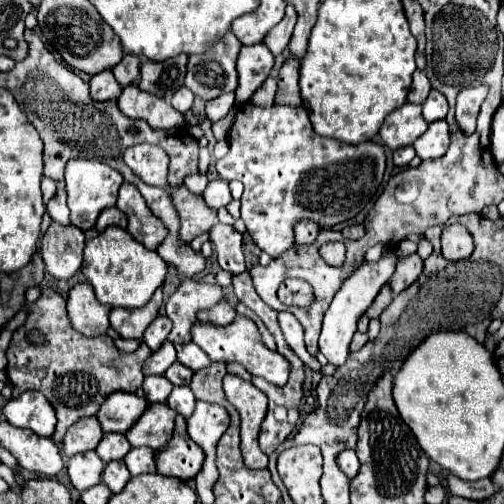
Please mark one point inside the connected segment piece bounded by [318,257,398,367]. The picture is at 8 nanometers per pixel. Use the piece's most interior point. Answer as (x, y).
(357, 294)

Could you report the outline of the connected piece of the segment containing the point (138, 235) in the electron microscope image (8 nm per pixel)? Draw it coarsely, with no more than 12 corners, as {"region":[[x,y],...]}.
{"region":[[122,183],[116,205],[128,233],[148,249],[166,237],[134,185]]}

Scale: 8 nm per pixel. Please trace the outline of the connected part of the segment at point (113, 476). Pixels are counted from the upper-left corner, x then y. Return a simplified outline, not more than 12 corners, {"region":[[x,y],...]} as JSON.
{"region":[[110,461],[102,481],[120,493],[130,481],[124,461]]}

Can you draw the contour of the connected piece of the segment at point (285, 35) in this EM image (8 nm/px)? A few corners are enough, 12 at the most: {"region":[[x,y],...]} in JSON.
{"region":[[288,5],[284,19],[264,37],[274,55],[288,47],[296,11]]}

